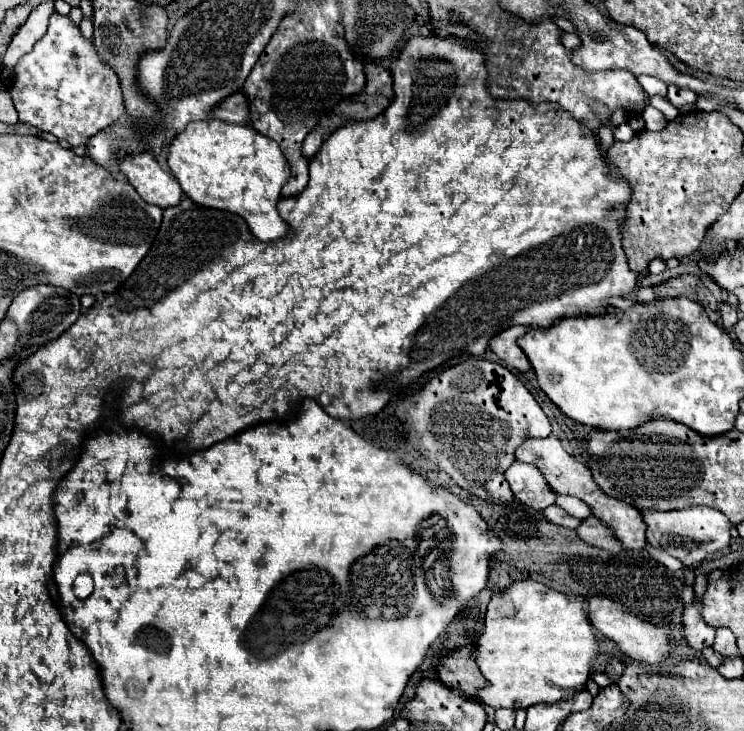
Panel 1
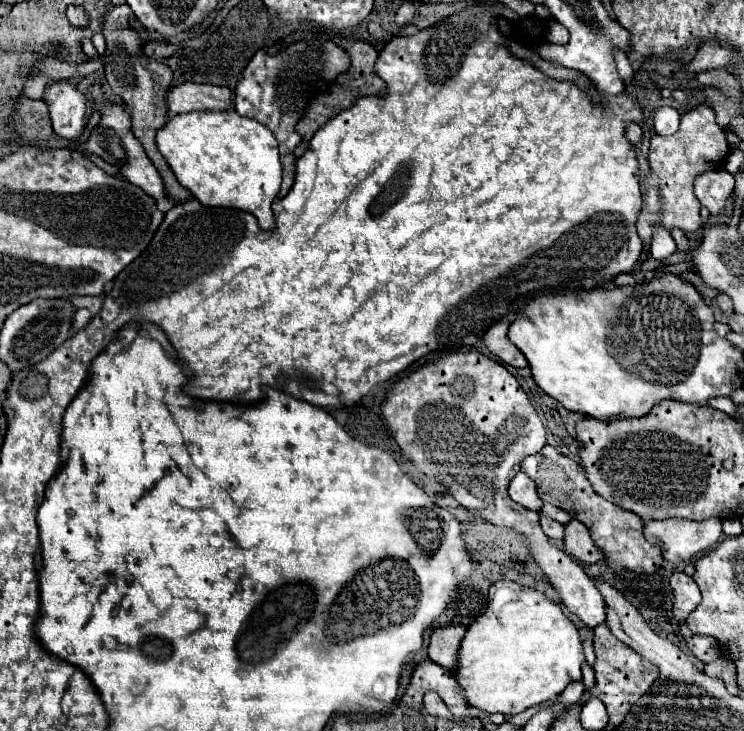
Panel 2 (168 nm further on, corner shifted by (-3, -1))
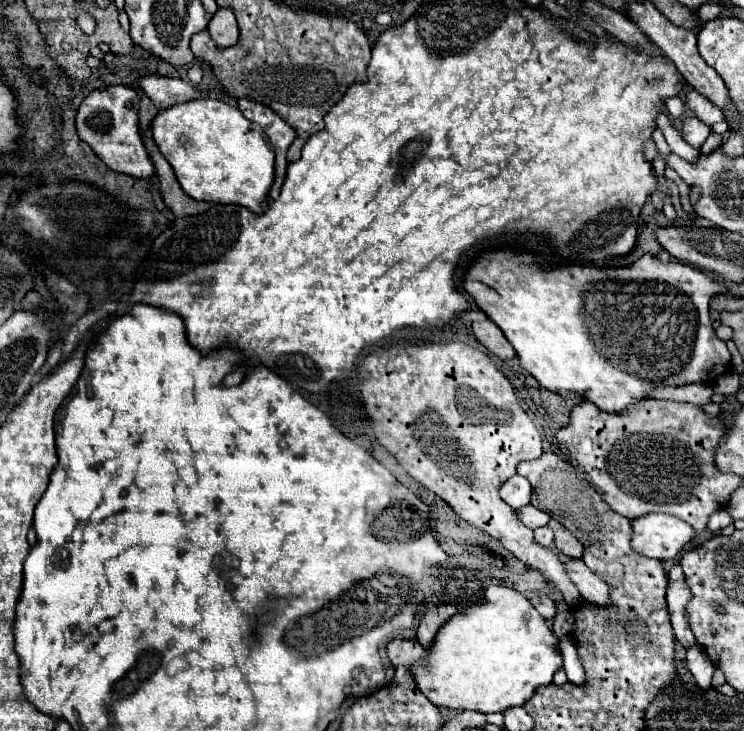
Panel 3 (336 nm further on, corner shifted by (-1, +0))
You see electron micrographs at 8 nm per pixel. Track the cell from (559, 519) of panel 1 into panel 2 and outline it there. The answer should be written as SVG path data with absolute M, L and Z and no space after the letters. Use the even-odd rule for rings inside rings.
M542 515L540 517L540 525L542 525L542 531L548 535L548 537L554 537L554 539L562 539L564 537L564 525L550 519L548 515Z

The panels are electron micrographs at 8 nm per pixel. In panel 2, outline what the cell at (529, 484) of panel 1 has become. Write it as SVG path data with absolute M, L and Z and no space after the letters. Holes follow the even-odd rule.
M518 471L518 473L514 475L514 479L510 481L508 493L510 493L512 499L516 499L516 501L518 501L520 505L524 505L526 509L538 511L538 509L544 505L544 501L538 497L538 491L536 491L534 481L532 481L526 473L522 473L522 471Z

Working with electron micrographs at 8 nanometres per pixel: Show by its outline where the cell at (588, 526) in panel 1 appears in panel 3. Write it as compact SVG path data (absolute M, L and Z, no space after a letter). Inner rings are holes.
M554 518L548 522L548 528L554 532L554 544L556 544L556 548L564 554L564 556L568 556L568 558L580 558L582 556L582 544L560 524L560 522L556 522Z

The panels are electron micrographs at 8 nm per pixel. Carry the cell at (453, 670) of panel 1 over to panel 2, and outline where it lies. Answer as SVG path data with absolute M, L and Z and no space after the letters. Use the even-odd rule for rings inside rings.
M450 625L444 629L436 629L430 637L430 645L428 645L428 657L446 667L448 671L456 671L458 667L458 651L460 651L460 643L464 639L466 627L464 625Z

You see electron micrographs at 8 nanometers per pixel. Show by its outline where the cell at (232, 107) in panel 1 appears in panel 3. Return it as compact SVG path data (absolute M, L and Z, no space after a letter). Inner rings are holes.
M144 76L140 78L140 88L144 90L144 94L160 108L168 108L180 102L188 102L200 96L198 90L192 88L192 84L188 84L182 78L166 78L166 76Z

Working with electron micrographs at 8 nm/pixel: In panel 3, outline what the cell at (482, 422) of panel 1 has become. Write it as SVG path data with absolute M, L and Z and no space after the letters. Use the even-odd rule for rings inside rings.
M448 342L448 344L394 344L390 348L380 348L372 354L368 354L360 364L358 364L358 386L360 386L360 394L362 394L362 402L368 410L368 416L372 420L372 428L374 428L374 436L376 440L398 460L398 464L414 478L418 480L422 486L426 486L428 490L432 490L436 496L440 496L444 502L450 504L450 508L466 522L470 522L472 526L488 532L492 538L496 538L506 550L510 550L518 560L522 560L526 566L532 566L534 570L542 572L544 578L548 578L560 592L562 592L562 598L568 602L568 606L576 606L582 602L582 598L578 596L578 590L574 588L574 584L570 584L570 578L566 576L566 568L564 568L564 562L558 554L554 554L550 548L542 548L538 544L534 544L534 534L530 528L526 528L520 520L518 520L518 514L516 510L512 510L498 494L498 488L510 478L516 474L516 464L518 462L524 462L524 460L534 460L542 454L542 436L538 432L538 428L534 426L534 422L526 416L526 412L520 408L518 400L516 400L516 394L514 394L514 388L512 384L508 382L508 378L492 364L492 360L488 358L488 354L464 344L464 342Z

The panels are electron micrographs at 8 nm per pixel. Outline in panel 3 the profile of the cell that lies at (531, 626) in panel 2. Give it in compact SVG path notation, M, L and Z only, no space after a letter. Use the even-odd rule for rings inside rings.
M488 586L484 598L466 610L450 616L434 636L428 648L428 658L414 664L414 682L426 694L426 698L440 708L448 710L478 710L478 712L502 712L512 706L524 706L538 686L552 682L554 672L562 666L558 640L550 626L528 602L528 598L508 586Z

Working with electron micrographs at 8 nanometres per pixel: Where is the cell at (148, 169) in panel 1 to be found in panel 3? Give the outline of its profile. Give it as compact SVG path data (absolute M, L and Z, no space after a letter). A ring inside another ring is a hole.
M108 86L106 90L90 92L76 114L76 130L80 140L90 144L96 156L114 172L122 172L134 178L150 178L154 174L152 160L138 130L138 100L140 94L130 86Z

